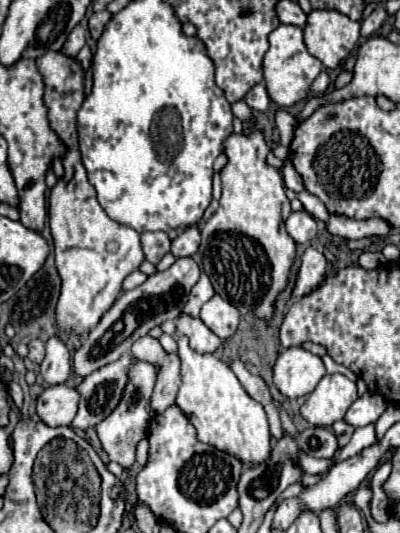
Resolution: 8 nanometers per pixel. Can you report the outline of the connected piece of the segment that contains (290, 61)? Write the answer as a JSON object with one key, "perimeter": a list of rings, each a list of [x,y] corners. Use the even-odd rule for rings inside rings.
{"perimeter":[[[279,24],[269,34],[269,50],[267,50],[265,60],[263,60],[263,70],[265,70],[265,86],[269,92],[269,98],[279,108],[289,108],[307,96],[309,86],[323,70],[323,64],[305,50],[303,30],[299,26]]]}

